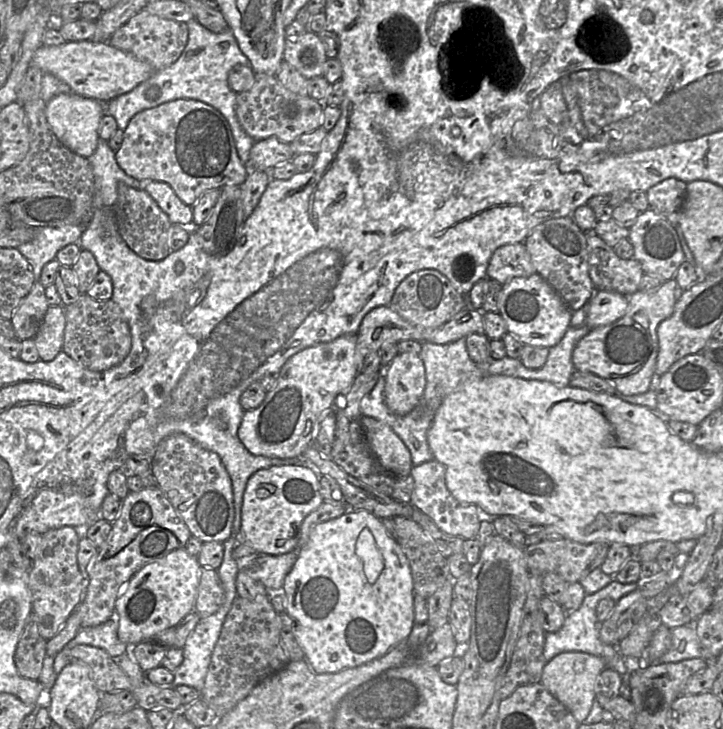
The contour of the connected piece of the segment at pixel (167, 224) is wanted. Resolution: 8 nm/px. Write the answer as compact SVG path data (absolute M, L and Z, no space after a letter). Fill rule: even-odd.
M123 182L119 183L118 198L113 212L120 236L138 256L147 260L160 261L171 253L167 237L172 223L146 191L132 188Z

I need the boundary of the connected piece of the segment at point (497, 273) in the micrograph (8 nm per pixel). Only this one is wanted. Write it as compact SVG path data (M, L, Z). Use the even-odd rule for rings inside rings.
M524 242L506 244L496 249L487 268L487 278L501 285L514 277L529 277L534 273L536 269Z

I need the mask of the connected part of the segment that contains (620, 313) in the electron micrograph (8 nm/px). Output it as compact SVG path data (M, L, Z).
M595 291L588 301L586 325L589 329L606 326L622 318L628 309L628 296L617 292Z

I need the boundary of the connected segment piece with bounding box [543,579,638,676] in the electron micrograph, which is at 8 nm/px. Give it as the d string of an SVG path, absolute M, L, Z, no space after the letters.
M613 580L606 587L593 594L586 594L581 606L573 611L567 612L565 622L557 632L546 632L544 644L544 658L550 661L556 655L563 652L583 652L595 655L604 660L606 668L611 668L617 671L620 675L629 673L629 663L619 653L617 646L608 645L600 639L601 624L596 616L598 603L605 598L610 598L616 603L624 596L635 591L638 588L638 583L622 584L617 580Z

